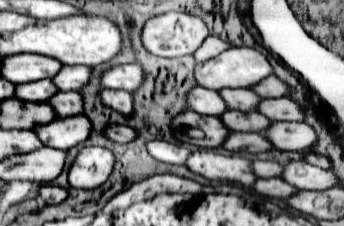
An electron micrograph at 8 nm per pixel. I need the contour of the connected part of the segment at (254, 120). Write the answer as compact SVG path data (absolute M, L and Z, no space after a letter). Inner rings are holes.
M228 111L224 117L220 117L228 127L230 131L254 131L254 133L264 133L272 121L268 117L264 117L262 113L258 111L252 111L252 113L242 113L242 111Z

